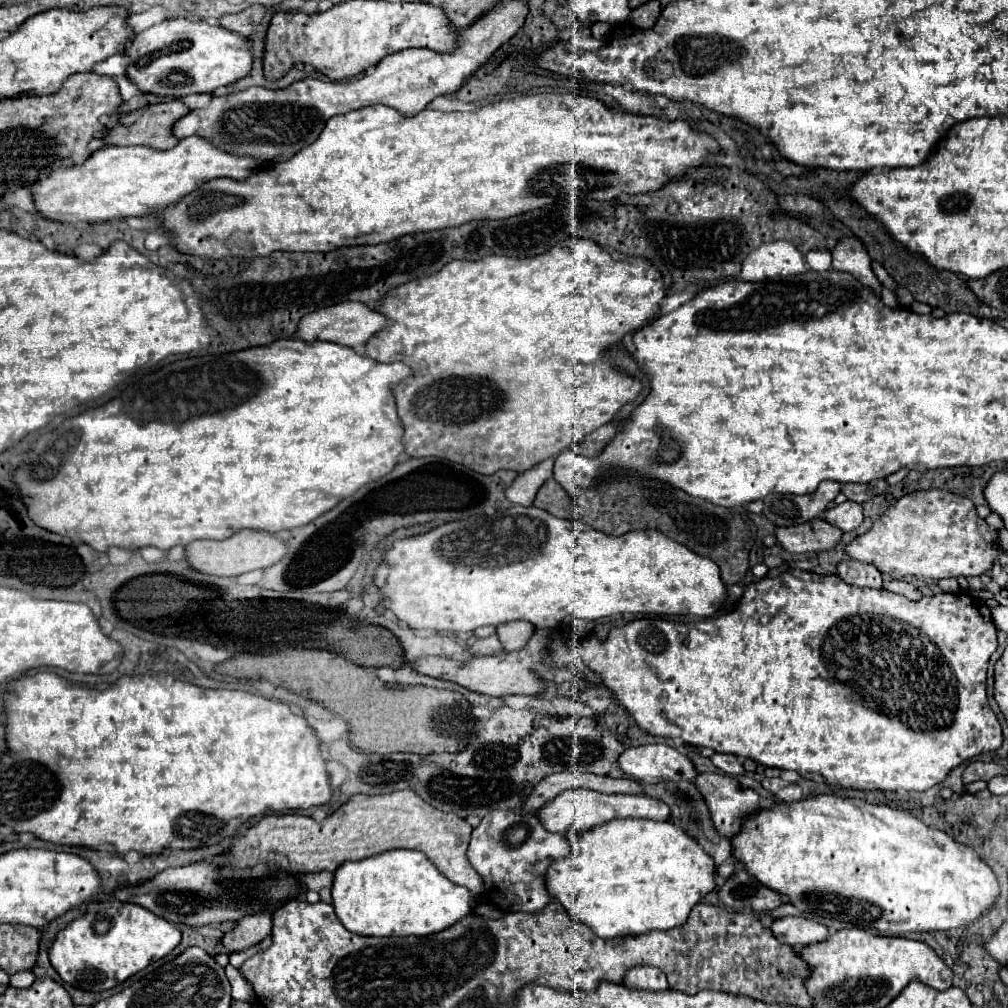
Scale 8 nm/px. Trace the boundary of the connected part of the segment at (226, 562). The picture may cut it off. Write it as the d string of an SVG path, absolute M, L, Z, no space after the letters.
M239 531L225 541L211 541L211 539L195 539L185 545L185 559L191 569L205 575L219 575L219 577L235 577L247 571L265 569L283 557L283 541L275 539L273 533L265 531Z

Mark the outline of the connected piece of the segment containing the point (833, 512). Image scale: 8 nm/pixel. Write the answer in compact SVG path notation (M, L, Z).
M845 501L841 505L835 505L833 509L827 509L823 513L823 519L833 527L839 527L841 531L855 531L863 521L863 509L859 503Z

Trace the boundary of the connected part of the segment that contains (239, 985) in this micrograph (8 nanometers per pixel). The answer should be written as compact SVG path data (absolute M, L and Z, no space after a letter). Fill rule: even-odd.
M227 965L225 973L227 973L227 979L229 979L231 987L233 987L233 999L235 1001L249 1001L249 997L253 995L253 989L251 989L249 981L241 977L239 969L235 969L233 965Z

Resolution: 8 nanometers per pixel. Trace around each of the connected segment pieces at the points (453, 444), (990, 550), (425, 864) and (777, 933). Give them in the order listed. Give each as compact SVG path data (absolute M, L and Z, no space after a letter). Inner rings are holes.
M569 239L563 245L555 245L551 251L543 255L535 255L531 259L511 259L501 255L487 255L479 261L449 261L441 271L429 277L419 277L409 283L397 285L387 291L381 299L381 305L375 309L387 317L389 325L377 331L365 345L365 355L377 361L403 361L411 367L411 377L403 383L393 385L393 395L397 401L397 415L403 425L403 445L409 457L443 457L447 461L461 463L477 473L493 475L499 469L513 469L517 473L531 469L533 465L545 461L547 457L555 457L571 445L579 443L587 433L595 431L601 425L607 425L613 415L629 401L633 401L641 383L637 379L627 377L619 369L613 369L603 355L609 343L621 341L625 333L633 333L649 319L659 315L659 303L665 297L665 283L661 273L641 257L627 257L623 261L615 261L605 249L595 245L591 239Z
M929 489L903 495L895 501L873 527L845 545L851 559L873 563L883 575L903 579L907 575L925 575L931 579L983 575L1001 555L993 547L997 531L991 529L975 511L975 505L955 493Z
M395 849L363 861L343 863L335 871L333 909L337 919L357 935L433 935L471 913L471 893L449 883L421 851Z
M805 917L775 919L769 929L771 929L775 939L779 939L781 943L787 943L795 949L801 949L805 945L823 941L829 935L825 925L821 925L817 921L811 921L811 919L805 919Z

